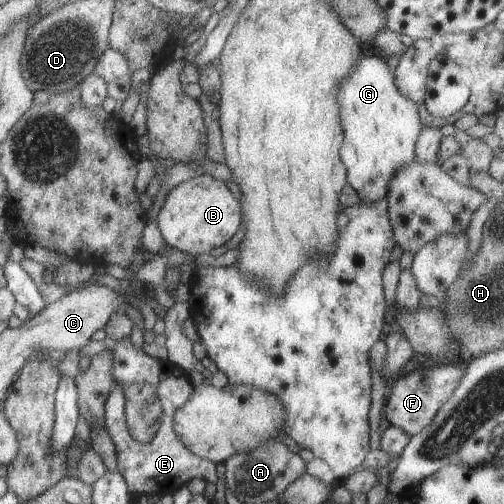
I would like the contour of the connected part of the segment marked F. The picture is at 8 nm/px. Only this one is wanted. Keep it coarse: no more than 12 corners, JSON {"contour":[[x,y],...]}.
{"contour":[[430,362],[392,386],[390,425],[410,437],[451,398],[464,365]]}

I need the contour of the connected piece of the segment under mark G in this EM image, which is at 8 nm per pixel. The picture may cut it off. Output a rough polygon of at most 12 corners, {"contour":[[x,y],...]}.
{"contour":[[365,45],[339,85],[339,153],[361,203],[386,198],[423,130]]}

